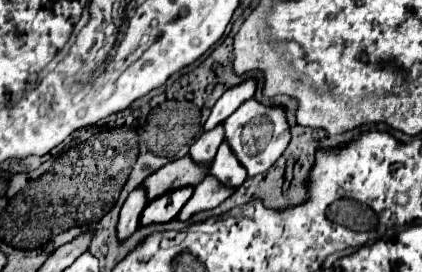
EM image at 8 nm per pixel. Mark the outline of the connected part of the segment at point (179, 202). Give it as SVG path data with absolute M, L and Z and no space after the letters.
M182 188L174 190L174 194L164 194L162 198L156 198L154 202L146 204L146 210L140 216L140 226L148 224L164 224L176 218L176 214L182 210L182 206L190 200L194 188Z

